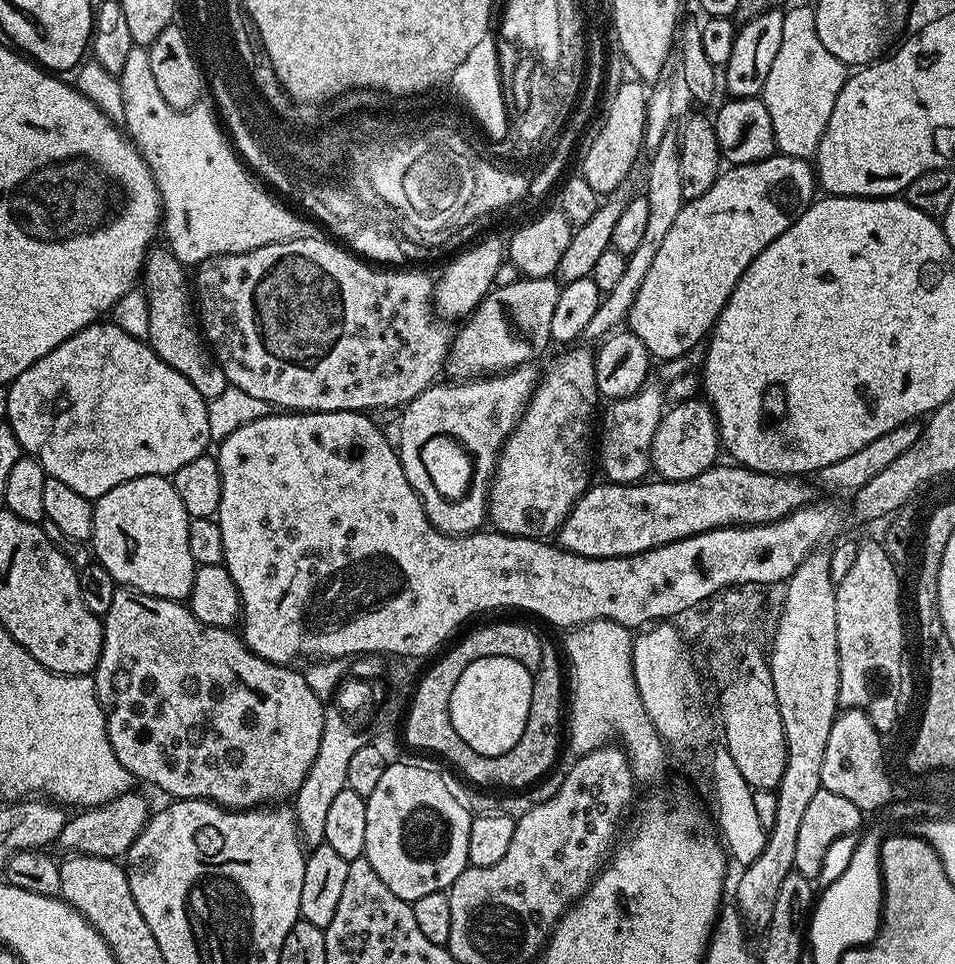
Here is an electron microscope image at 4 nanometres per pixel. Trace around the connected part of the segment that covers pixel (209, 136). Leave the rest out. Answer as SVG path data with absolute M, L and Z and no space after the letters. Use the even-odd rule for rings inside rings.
M132 47L119 78L124 111L122 124L127 135L135 138L136 147L140 149L149 170L152 171L156 188L160 191L162 232L163 235L164 232L168 235L167 247L172 249L181 264L199 266L213 256L229 256L270 246L276 242L276 212L284 212L284 216L288 216L292 224L300 224L305 220L299 211L293 210L283 199L273 195L236 155L236 150L232 147L211 103L201 102L180 112L170 106L170 102L166 102L162 94L158 94L158 82L150 70L147 47Z

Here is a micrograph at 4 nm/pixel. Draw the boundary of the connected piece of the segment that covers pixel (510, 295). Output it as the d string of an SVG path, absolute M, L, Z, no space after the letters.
M522 278L518 282L510 282L510 286L493 287L484 297L482 303L467 317L464 329L457 331L448 350L446 372L453 381L463 382L475 380L482 376L495 376L511 372L513 368L528 366L535 356L540 356L553 343L550 334L550 321L554 315L554 305L558 302L561 285L555 279L530 280Z

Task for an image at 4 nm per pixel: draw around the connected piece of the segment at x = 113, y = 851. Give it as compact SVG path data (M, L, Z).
M129 790L110 802L98 805L97 808L86 808L77 813L77 816L69 815L62 826L59 847L64 847L68 854L120 858L127 853L129 846L136 841L140 831L148 823L150 807L148 808L146 797L139 796L136 790Z

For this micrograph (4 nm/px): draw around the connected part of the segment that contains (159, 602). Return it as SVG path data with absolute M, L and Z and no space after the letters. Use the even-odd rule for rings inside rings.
M117 587L110 610L102 617L104 641L100 661L96 663L94 679L96 697L104 711L106 730L118 762L137 781L145 780L156 788L161 788L166 795L176 800L208 800L229 810L247 810L269 802L280 802L283 796L291 797L302 786L314 758L318 754L318 742L322 742L325 705L310 690L303 671L286 664L275 664L254 654L244 645L235 631L198 622L191 608L179 600L167 600L150 594L136 592L133 588Z

